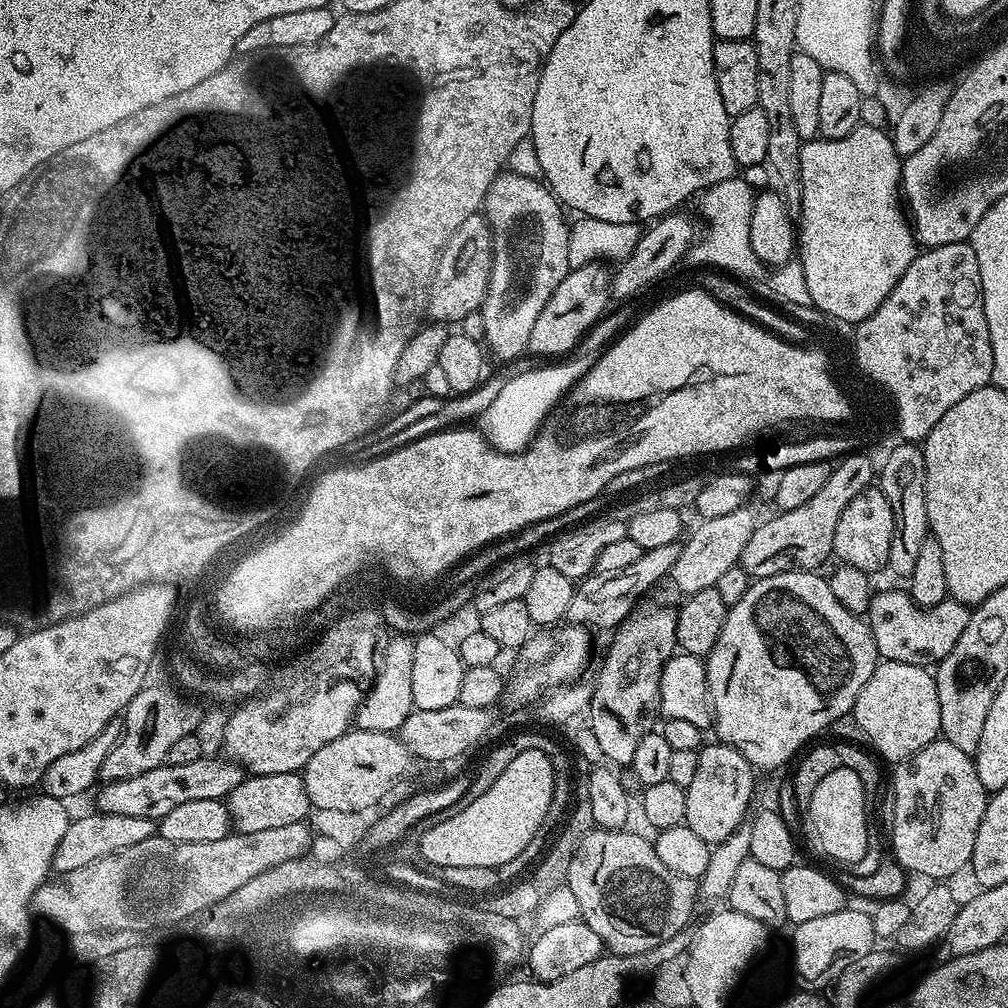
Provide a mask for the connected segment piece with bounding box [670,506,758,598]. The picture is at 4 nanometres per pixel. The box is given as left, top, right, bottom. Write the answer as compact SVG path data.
M745 506L730 514L722 514L722 518L710 518L697 523L692 537L683 541L678 562L674 562L672 567L670 584L681 592L681 597L687 598L698 594L698 590L715 588L718 578L722 578L726 570L739 565L740 555L746 550L746 544L750 542L758 523L758 517L750 509Z

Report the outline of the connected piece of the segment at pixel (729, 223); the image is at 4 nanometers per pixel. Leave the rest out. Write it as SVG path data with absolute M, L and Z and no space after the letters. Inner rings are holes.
M739 175L731 176L729 180L718 182L700 193L698 203L708 229L705 232L703 229L698 242L693 243L690 256L700 264L713 264L713 269L751 282L763 278L766 265L758 258L758 254L754 254L754 246L750 246L750 214L754 210L757 193L752 192L751 186L740 179Z

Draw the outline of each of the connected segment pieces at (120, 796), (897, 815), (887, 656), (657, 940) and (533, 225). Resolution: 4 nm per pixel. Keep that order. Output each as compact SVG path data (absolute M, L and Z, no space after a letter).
M227 759L186 762L186 766L174 766L167 762L146 773L125 780L110 780L96 796L95 807L106 814L127 814L130 818L146 818L158 822L170 814L170 810L185 802L202 802L205 798L224 800L236 786L246 779L245 769Z
M937 738L932 743L927 744L922 750L918 750L908 760L901 760L895 765L896 773L892 776L892 852L891 855L909 873L917 872L920 876L929 876L929 881L944 882L947 876L956 876L960 871L967 869L972 863L974 854L974 838L978 838L978 826L986 814L986 806L990 799L990 793L978 782L978 770L976 769L975 759L969 753L958 750L949 740Z
M896 588L890 589L889 592L877 591L873 595L866 613L868 627L874 634L876 651L881 661L893 660L921 666L935 666L944 660L946 654L950 654L950 650L954 650L954 642L958 642L958 638L962 638L962 630L966 630L966 622L970 622L971 617L969 605L957 600L949 598L938 602L938 606L933 608L920 608L913 602L907 591L900 589L899 592Z
M596 828L588 832L581 840L577 852L570 862L567 887L574 890L574 899L578 901L580 920L601 938L603 947L613 956L633 956L646 950L654 950L654 946L662 946L662 942L672 940L681 935L698 905L698 888L695 883L678 874L674 870L666 870L662 862L658 862L655 843L636 832L629 830L613 830Z
M507 170L494 178L484 199L482 215L492 227L492 273L486 298L478 313L478 319L484 323L482 340L491 355L493 352L500 360L516 360L528 352L530 330L534 330L534 322L538 314L542 314L542 306L550 302L550 294L558 290L558 282L562 282L570 270L570 220L564 217L565 209L543 179L526 178Z

